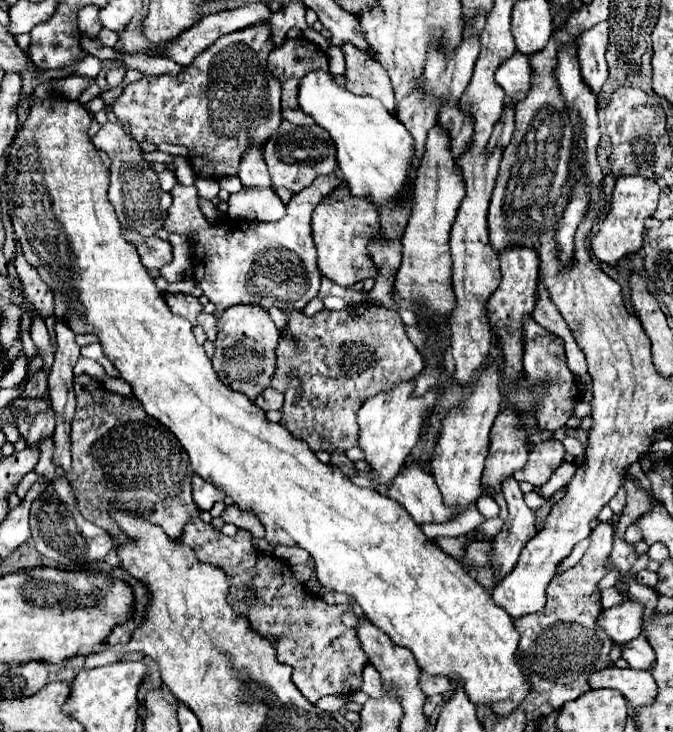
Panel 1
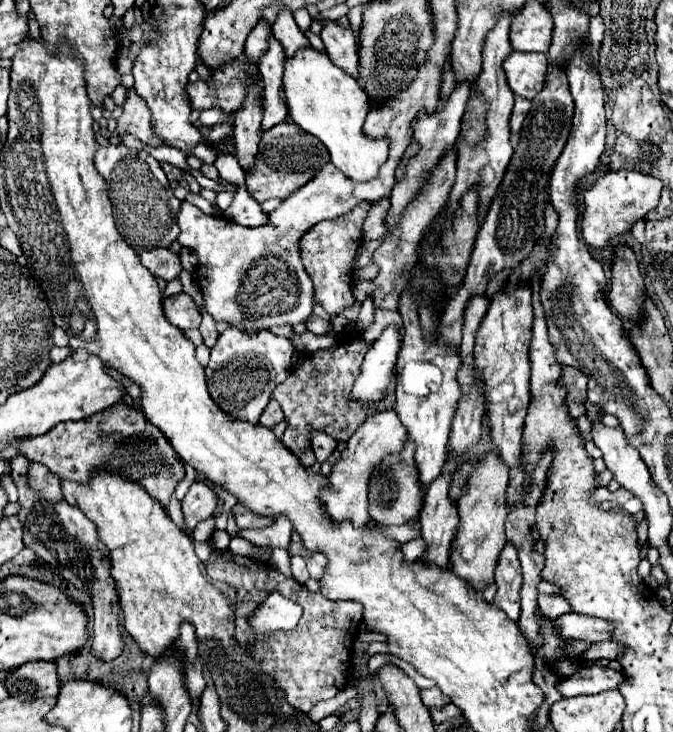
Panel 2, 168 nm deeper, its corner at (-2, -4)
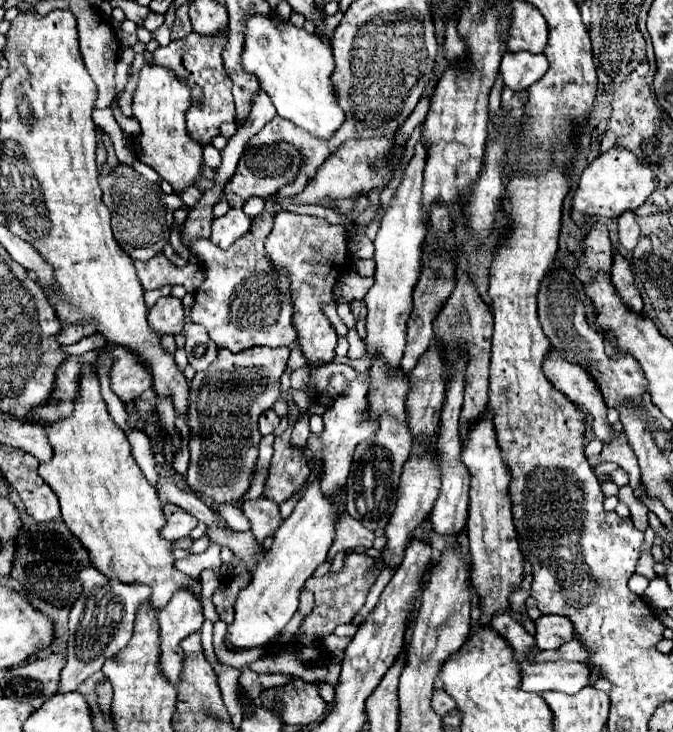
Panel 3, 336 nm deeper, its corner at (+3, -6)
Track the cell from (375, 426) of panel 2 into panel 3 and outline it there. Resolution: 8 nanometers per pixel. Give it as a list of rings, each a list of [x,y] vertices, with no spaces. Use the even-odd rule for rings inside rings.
[[[318,478],[306,488],[304,498],[296,504],[294,512],[282,522],[280,530],[274,534],[272,548],[266,552],[264,560],[250,572],[250,582],[238,592],[234,604],[234,622],[228,626],[224,644],[228,650],[248,650],[266,646],[276,638],[276,634],[290,622],[298,610],[298,594],[312,576],[312,572],[326,560],[326,552],[332,546],[336,534],[336,522],[346,514],[346,492],[340,498],[330,500],[318,488]]]

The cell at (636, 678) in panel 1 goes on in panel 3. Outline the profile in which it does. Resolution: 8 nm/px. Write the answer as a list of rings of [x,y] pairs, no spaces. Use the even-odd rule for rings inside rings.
[[[522,662],[520,688],[526,692],[560,690],[564,694],[576,694],[588,686],[590,670],[582,662]]]

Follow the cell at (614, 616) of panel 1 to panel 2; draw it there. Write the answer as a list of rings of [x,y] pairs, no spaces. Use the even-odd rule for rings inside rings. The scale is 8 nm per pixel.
[[[563,614],[555,620],[559,634],[573,640],[589,640],[589,642],[603,642],[613,640],[615,626],[609,620],[583,616],[583,614]]]

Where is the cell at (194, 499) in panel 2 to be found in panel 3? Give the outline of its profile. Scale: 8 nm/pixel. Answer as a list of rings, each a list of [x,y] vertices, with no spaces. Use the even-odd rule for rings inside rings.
[[[164,504],[164,518],[166,524],[160,530],[160,536],[166,540],[178,540],[178,538],[186,538],[190,534],[190,530],[198,524],[190,514],[184,514],[184,510],[180,510],[178,506],[172,504]]]

